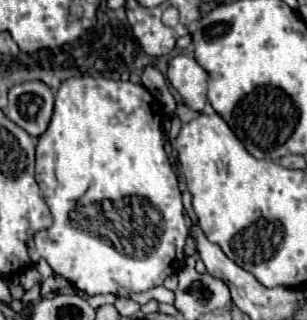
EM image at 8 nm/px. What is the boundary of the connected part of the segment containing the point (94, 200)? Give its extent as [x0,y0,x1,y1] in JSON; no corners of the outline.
[34,76,188,296]

